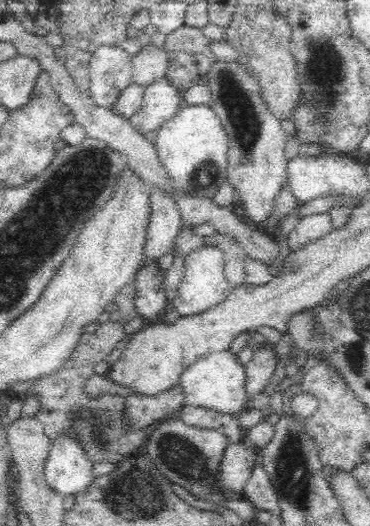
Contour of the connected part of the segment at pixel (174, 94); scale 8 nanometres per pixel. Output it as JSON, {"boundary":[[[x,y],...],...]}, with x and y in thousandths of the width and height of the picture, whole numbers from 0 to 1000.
{"boundary":[[[446,148],[392,163],[384,202],[349,224],[351,236],[384,257],[427,249],[500,198],[492,177]]]}

